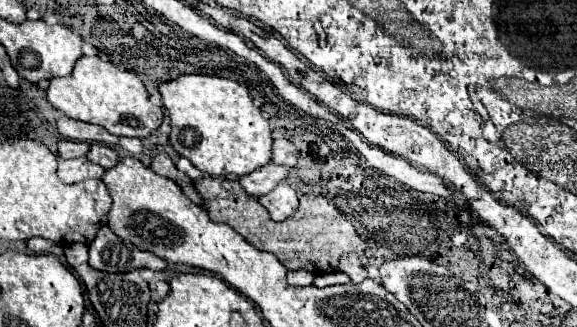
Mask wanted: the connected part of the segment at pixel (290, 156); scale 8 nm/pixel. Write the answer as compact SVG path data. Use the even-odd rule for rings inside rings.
M274 139L274 147L272 147L272 161L278 165L286 165L286 167L296 167L298 161L298 153L280 153L280 145L292 145L288 139Z

